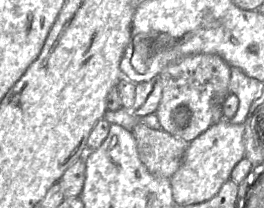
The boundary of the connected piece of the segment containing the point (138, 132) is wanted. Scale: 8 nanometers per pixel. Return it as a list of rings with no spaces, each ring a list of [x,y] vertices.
[[[139,119],[131,132],[137,141],[139,157],[148,171],[154,176],[170,179],[181,166],[189,143],[162,128],[151,128]]]

